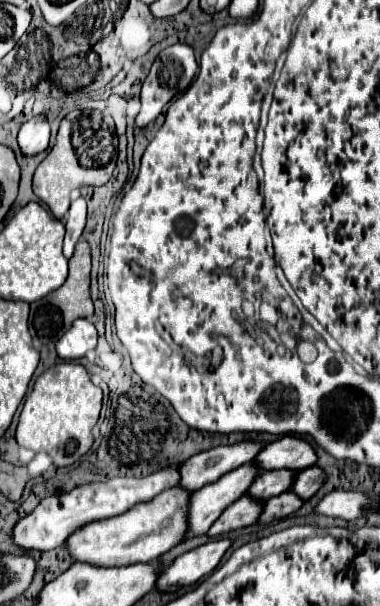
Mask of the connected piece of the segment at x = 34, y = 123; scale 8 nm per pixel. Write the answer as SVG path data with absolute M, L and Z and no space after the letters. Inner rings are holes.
M43 114L39 116L33 116L29 118L21 130L19 130L19 146L23 150L23 154L27 156L33 156L33 154L39 154L43 150L47 150L49 146L49 136L51 136L51 128L49 128L49 122Z

